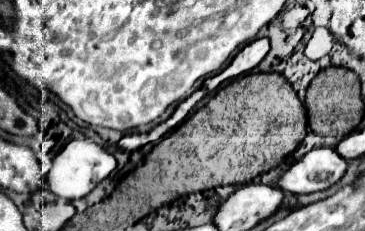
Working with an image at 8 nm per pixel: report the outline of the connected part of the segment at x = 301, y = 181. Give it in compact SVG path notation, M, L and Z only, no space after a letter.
M334 148L310 150L304 158L282 174L278 186L294 194L310 194L326 190L346 174L348 162Z

